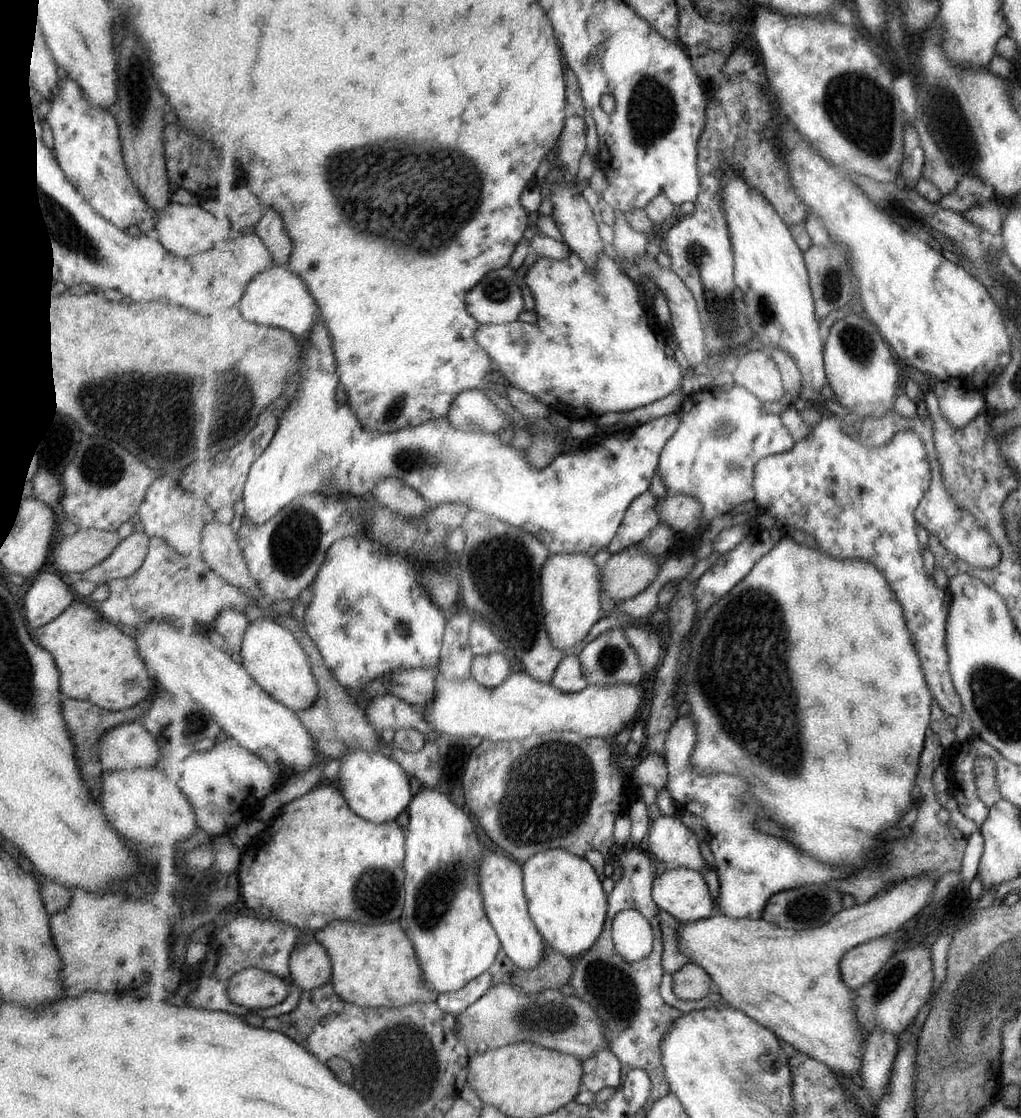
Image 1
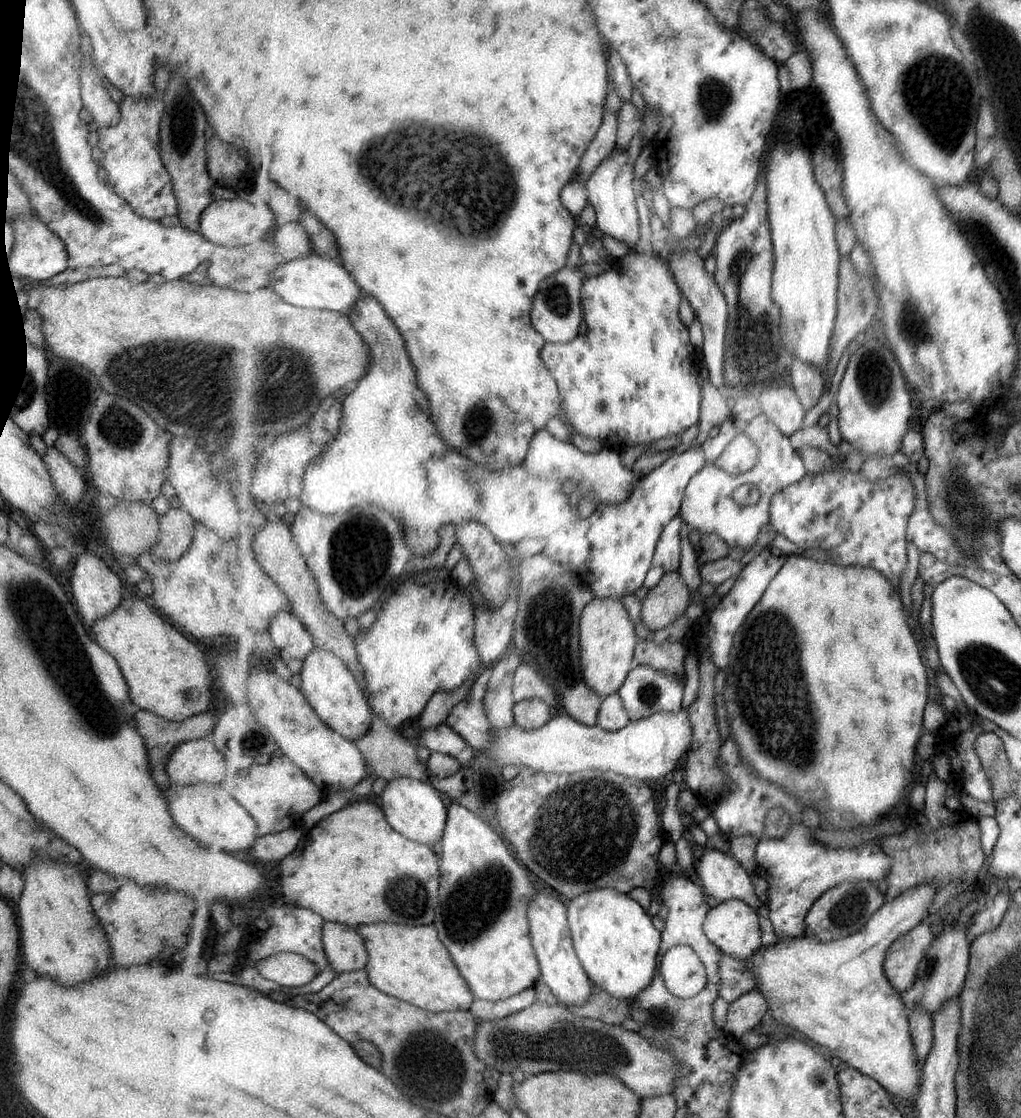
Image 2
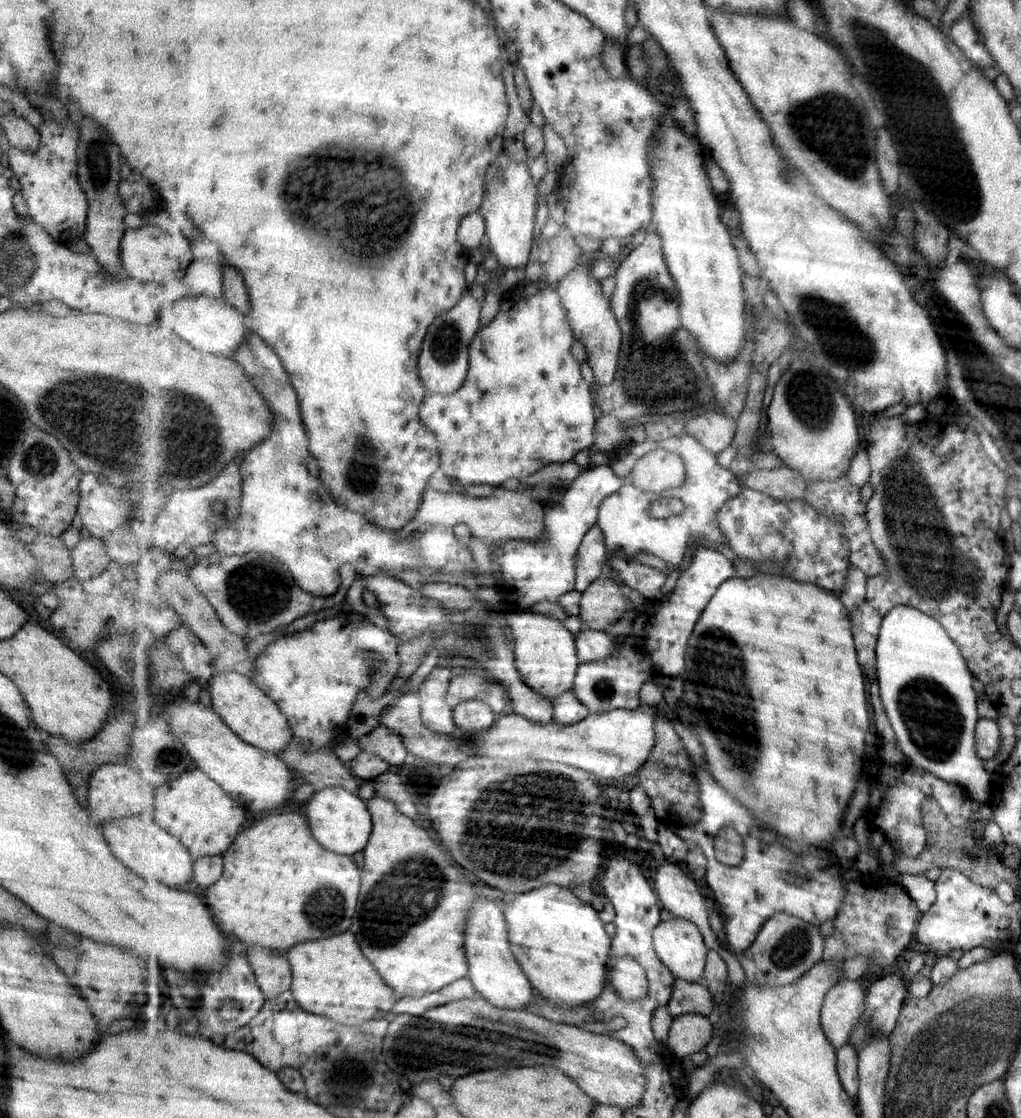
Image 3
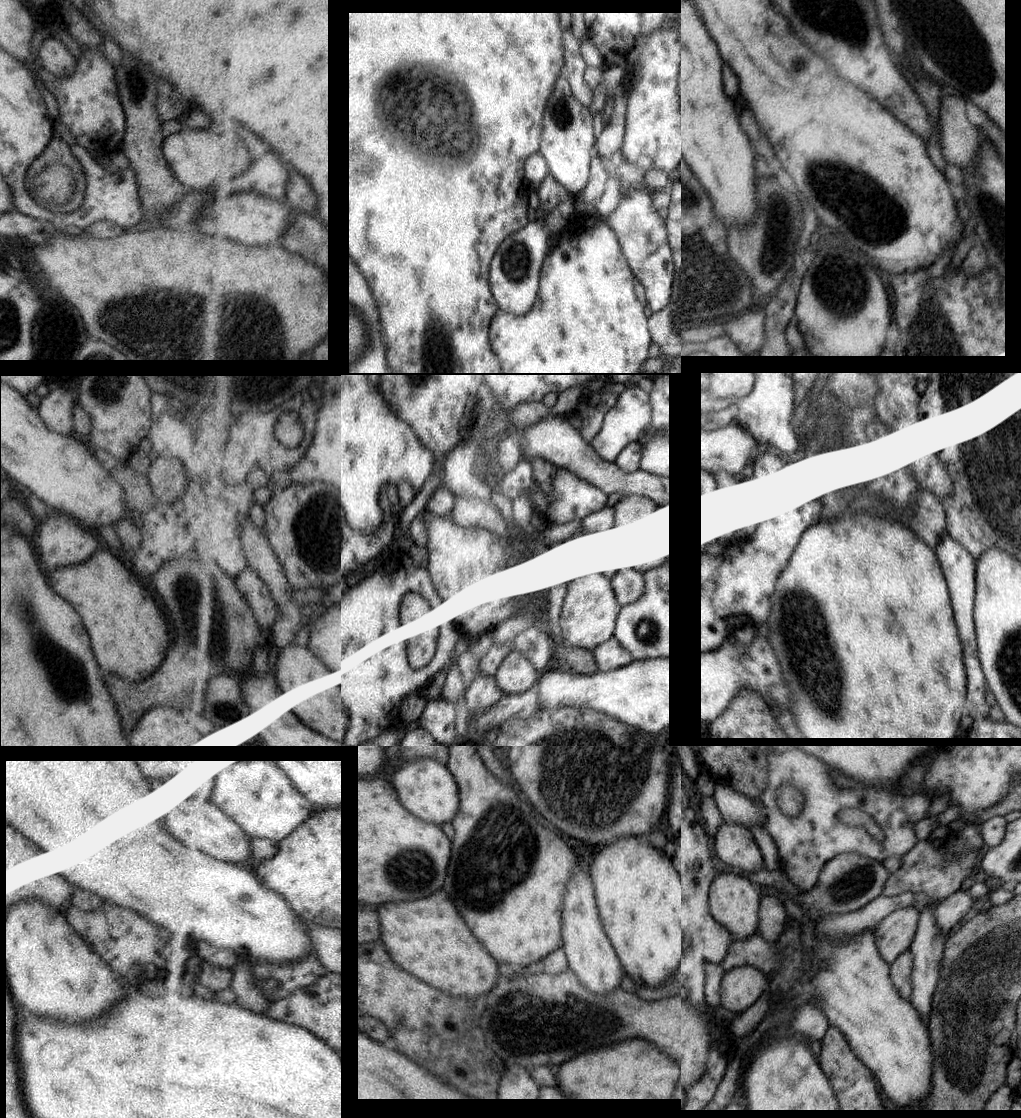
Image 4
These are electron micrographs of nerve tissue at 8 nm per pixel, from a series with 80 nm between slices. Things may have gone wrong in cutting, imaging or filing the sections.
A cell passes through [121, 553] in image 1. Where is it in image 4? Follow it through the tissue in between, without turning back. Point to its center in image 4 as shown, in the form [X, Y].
[166, 476]

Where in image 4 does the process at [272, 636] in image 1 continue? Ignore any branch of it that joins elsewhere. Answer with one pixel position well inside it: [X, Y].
[319, 700]

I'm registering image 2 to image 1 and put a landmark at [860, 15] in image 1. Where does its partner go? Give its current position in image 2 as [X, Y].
[944, 6]

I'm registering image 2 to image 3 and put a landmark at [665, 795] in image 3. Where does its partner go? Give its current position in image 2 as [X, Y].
[707, 789]

